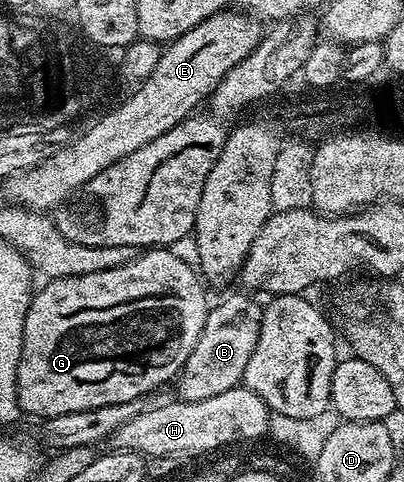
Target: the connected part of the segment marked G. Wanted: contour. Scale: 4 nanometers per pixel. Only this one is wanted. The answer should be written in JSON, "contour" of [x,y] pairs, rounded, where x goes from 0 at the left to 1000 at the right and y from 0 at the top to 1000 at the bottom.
{"contour":[[[394,508],[381,517],[356,519],[337,527],[309,550],[290,550],[285,558],[250,558],[250,566],[210,566],[200,575],[151,575],[109,585],[109,595],[84,606],[77,629],[59,662],[59,703],[52,716],[50,749],[42,757],[40,811],[47,817],[47,840],[59,855],[94,865],[129,869],[161,857],[240,849],[260,840],[300,840],[300,832],[329,832],[371,822],[371,811],[391,807],[401,795],[413,795],[436,784],[460,753],[460,745],[478,730],[490,699],[498,697],[500,678],[507,674],[517,627],[502,606],[505,581],[480,552],[473,554],[443,529],[431,529],[431,519]]]}

